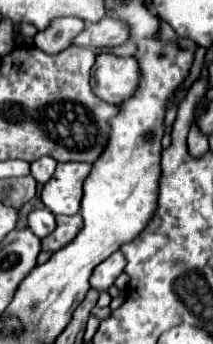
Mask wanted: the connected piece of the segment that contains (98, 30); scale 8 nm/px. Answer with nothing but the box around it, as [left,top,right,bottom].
[75,16,131,48]

